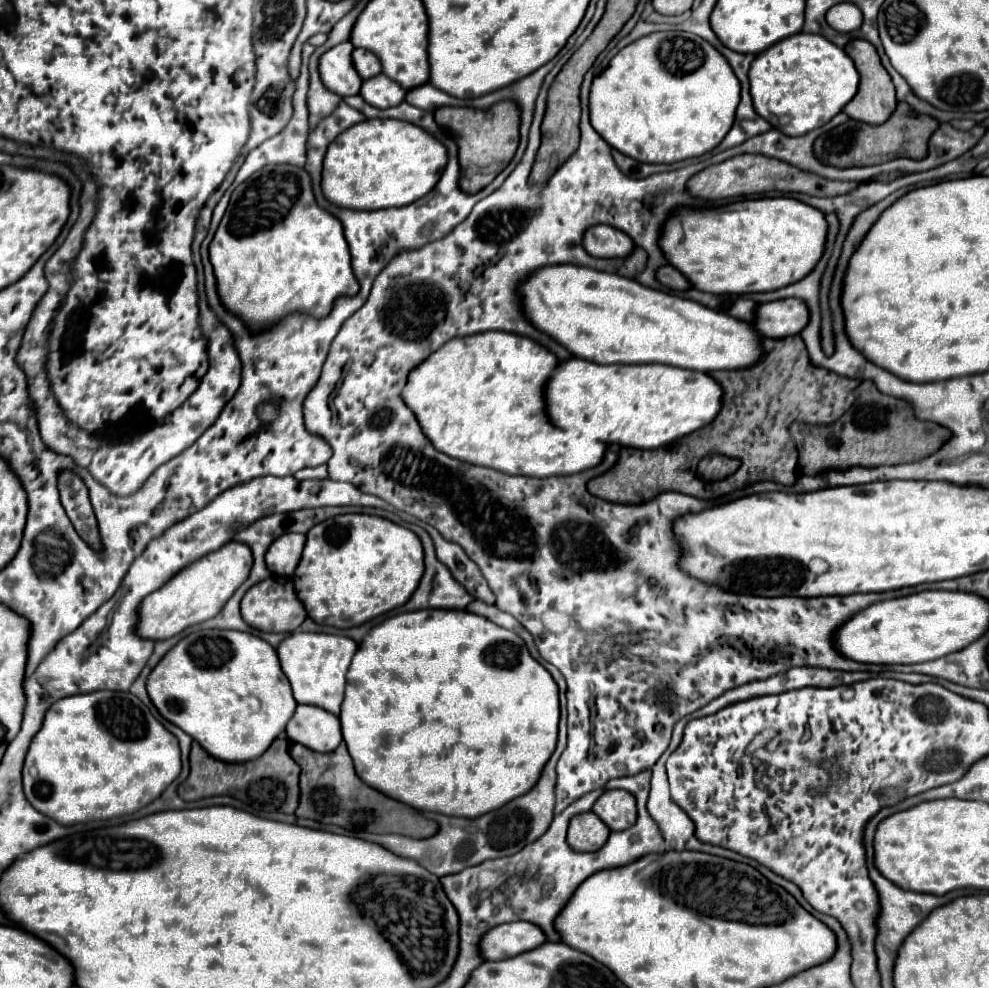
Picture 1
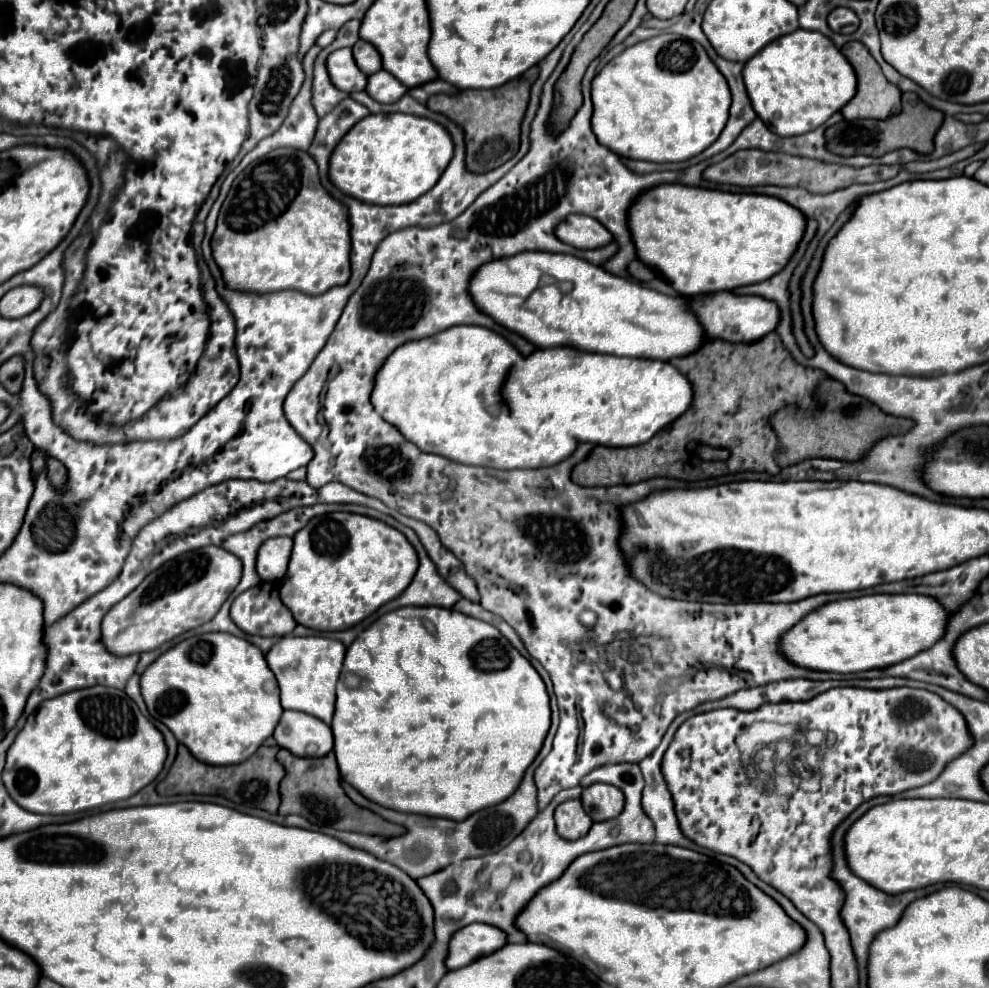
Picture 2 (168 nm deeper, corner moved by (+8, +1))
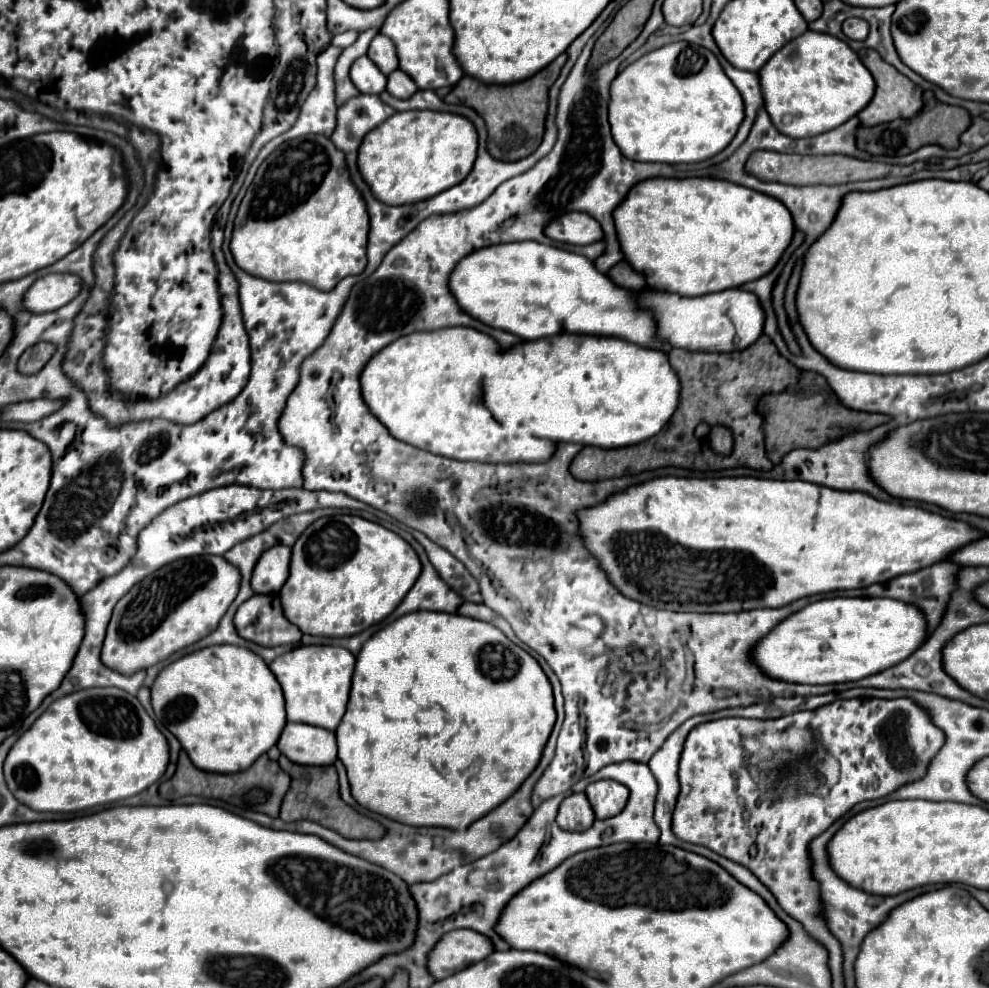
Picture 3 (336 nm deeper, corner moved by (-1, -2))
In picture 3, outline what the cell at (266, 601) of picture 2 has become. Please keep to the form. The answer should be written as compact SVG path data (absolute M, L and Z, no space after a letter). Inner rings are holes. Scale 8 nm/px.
M253 595L237 609L233 623L243 639L263 647L299 643L303 635L285 619L279 595Z

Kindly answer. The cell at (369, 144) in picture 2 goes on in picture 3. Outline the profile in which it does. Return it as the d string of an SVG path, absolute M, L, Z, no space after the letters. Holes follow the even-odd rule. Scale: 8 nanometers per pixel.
M399 111L369 131L359 149L359 171L375 197L389 205L417 203L461 183L477 159L477 129L457 113Z

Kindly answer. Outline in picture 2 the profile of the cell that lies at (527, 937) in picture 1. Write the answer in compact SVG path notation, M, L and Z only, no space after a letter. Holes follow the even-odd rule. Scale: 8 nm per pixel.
M488 924L464 926L450 940L446 966L448 970L468 966L476 958L500 950L500 946L506 946L506 942L508 942L506 932L496 930L496 926L488 926Z

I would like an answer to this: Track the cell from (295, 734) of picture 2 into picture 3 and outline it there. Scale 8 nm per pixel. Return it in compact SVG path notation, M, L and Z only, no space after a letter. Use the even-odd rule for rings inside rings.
M287 723L277 747L297 765L333 765L337 759L335 733L305 723Z

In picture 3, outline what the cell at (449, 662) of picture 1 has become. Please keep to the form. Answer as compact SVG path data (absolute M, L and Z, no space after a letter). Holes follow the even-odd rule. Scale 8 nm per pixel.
M417 611L389 623L363 645L361 653L357 655L347 713L343 715L335 735L337 735L339 759L347 769L351 795L361 807L413 827L445 827L445 829L463 831L473 821L481 819L491 809L509 799L511 793L519 789L519 785L533 773L533 769L541 759L545 741L549 739L553 725L555 725L555 707L553 707L551 683L545 677L539 663L527 651L511 643L497 627L485 621L463 617L457 613L451 615L435 611Z

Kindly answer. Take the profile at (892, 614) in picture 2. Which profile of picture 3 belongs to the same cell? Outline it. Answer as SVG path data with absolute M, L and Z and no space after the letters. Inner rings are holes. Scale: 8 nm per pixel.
M877 597L819 599L777 623L753 649L753 663L775 681L829 685L859 681L901 663L925 641L925 617L913 605Z

